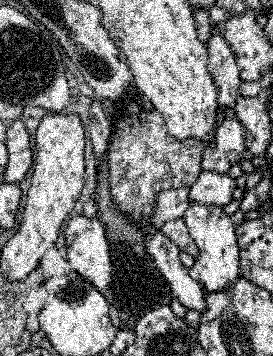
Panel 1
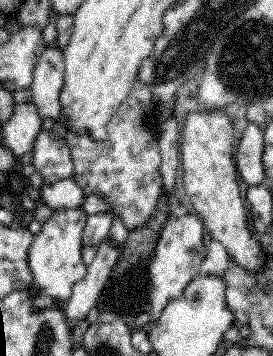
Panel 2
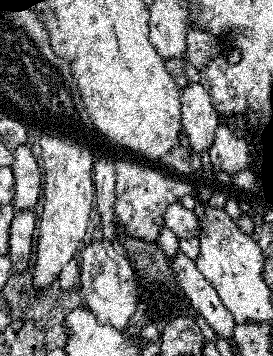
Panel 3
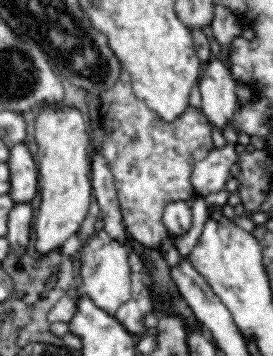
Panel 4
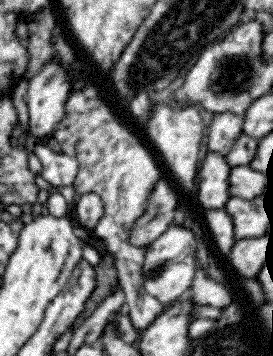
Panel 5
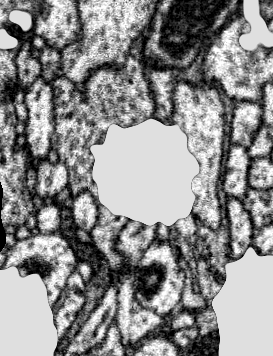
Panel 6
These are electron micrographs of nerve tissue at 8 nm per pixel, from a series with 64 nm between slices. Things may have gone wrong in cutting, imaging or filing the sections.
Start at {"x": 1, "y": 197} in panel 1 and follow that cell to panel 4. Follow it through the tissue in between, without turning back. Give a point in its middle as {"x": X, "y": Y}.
{"x": 18, "y": 223}

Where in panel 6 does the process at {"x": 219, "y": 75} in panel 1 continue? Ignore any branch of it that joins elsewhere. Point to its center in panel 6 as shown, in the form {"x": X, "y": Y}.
{"x": 40, "y": 132}

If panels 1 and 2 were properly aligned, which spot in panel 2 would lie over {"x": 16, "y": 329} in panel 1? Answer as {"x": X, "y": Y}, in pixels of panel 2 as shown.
{"x": 261, "y": 330}

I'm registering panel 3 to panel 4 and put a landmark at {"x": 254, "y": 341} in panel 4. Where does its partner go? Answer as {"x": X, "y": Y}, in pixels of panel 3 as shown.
{"x": 259, "y": 345}

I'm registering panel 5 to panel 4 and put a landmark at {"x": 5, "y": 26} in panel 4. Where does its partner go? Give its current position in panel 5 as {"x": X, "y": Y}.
{"x": 239, "y": 26}

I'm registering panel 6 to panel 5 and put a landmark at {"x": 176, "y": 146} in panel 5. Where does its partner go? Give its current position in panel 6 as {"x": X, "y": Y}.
{"x": 206, "y": 135}

